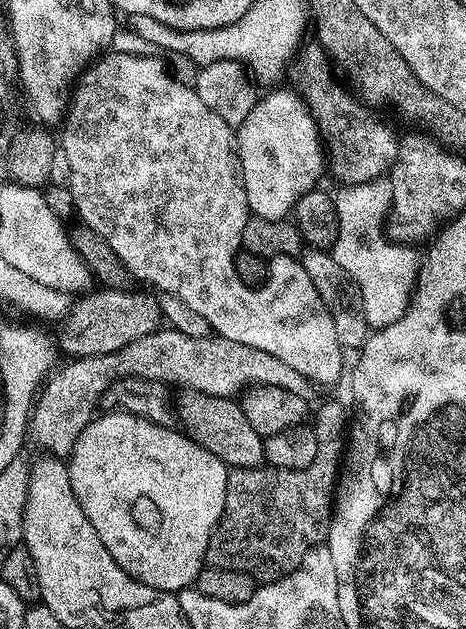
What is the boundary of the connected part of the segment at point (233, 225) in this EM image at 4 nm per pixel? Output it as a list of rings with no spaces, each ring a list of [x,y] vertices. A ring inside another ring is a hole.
[[[105,52],[77,79],[69,109],[63,119],[65,131],[59,134],[59,148],[67,156],[67,164],[71,164],[71,176],[67,185],[74,196],[73,205],[76,217],[84,225],[99,232],[99,236],[103,236],[103,240],[107,240],[111,252],[115,252],[115,256],[119,256],[119,260],[134,279],[138,278],[139,281],[146,282],[146,284],[141,284],[154,291],[179,296],[179,300],[183,300],[183,304],[188,304],[194,312],[199,312],[199,316],[203,316],[203,320],[207,320],[210,331],[216,337],[235,340],[235,344],[246,344],[262,349],[263,352],[278,357],[283,364],[290,365],[295,372],[303,375],[306,381],[312,385],[331,386],[337,383],[343,372],[345,349],[339,344],[334,321],[331,319],[331,314],[327,312],[322,297],[316,291],[311,276],[305,278],[305,286],[301,286],[301,298],[281,298],[281,294],[273,294],[273,290],[245,286],[243,280],[239,280],[239,276],[235,272],[235,260],[237,251],[241,249],[243,224],[247,224],[251,215],[241,175],[241,161],[237,155],[237,135],[234,127],[229,126],[227,120],[223,120],[223,116],[215,116],[215,112],[211,112],[211,108],[207,108],[207,104],[203,104],[203,100],[199,100],[193,86],[183,84],[177,79],[177,75],[173,73],[163,58],[161,56],[147,58]]]

